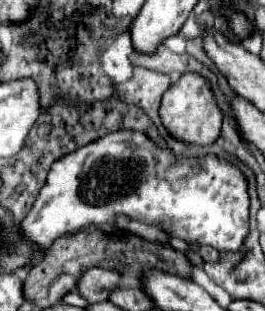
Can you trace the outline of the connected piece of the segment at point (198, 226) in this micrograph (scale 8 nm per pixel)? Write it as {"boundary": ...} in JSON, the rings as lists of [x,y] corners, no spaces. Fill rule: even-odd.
{"boundary":[[[109,133],[109,137],[101,137],[95,145],[87,145],[55,161],[33,209],[21,221],[21,233],[35,245],[47,249],[51,241],[61,235],[69,235],[89,223],[115,223],[115,215],[125,213],[147,225],[161,223],[179,239],[193,245],[205,243],[217,251],[237,251],[241,247],[249,231],[249,195],[245,175],[237,167],[211,155],[203,157],[193,167],[193,159],[179,159],[171,151],[157,149],[153,141],[141,137],[141,133],[131,133],[127,139],[127,143],[115,143],[115,133]]]}

